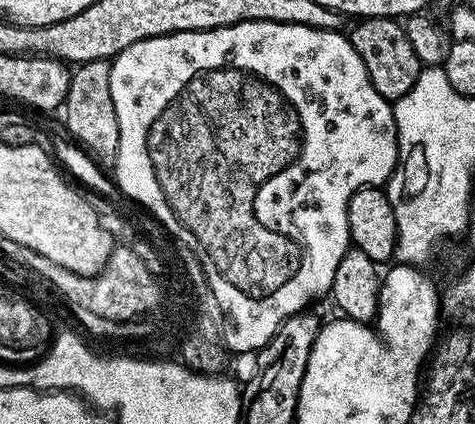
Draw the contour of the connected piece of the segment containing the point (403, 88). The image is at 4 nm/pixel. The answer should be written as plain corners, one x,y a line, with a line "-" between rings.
368,16
352,24
355,25
352,26
351,32
349,31
349,39
361,62
365,62
369,82
373,82
373,90
377,90
381,98
392,102
409,94
425,65
413,52
404,25
390,16

